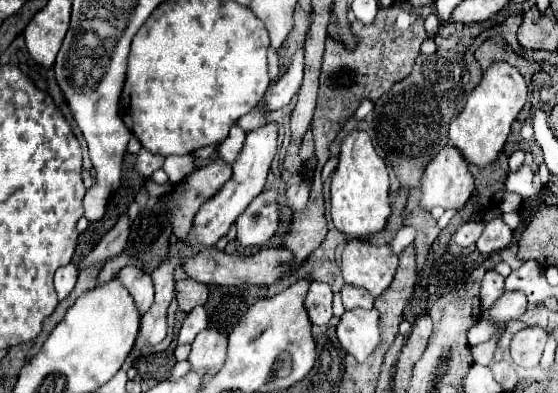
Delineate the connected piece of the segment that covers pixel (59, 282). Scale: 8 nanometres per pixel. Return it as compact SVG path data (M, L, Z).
M64 265L56 271L54 275L54 287L56 287L56 293L58 293L58 299L64 299L76 285L76 279L78 279L78 267L76 265Z

